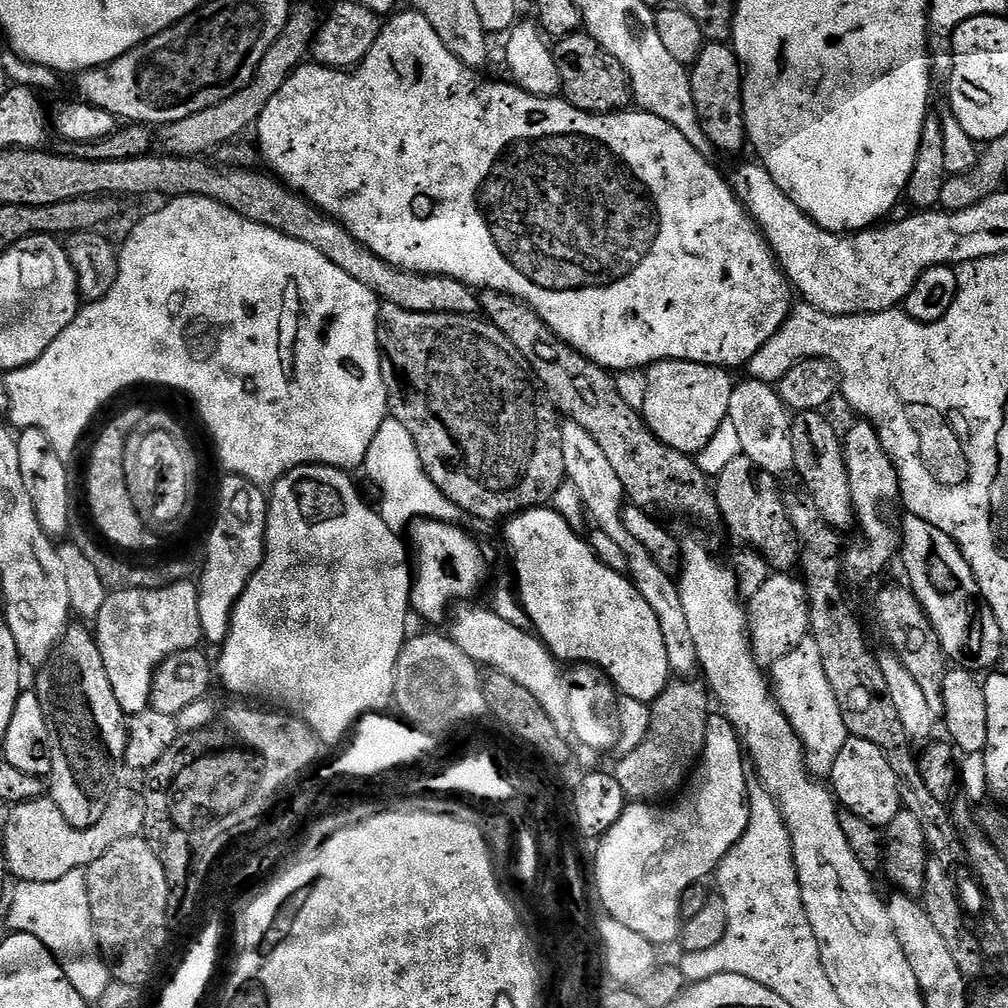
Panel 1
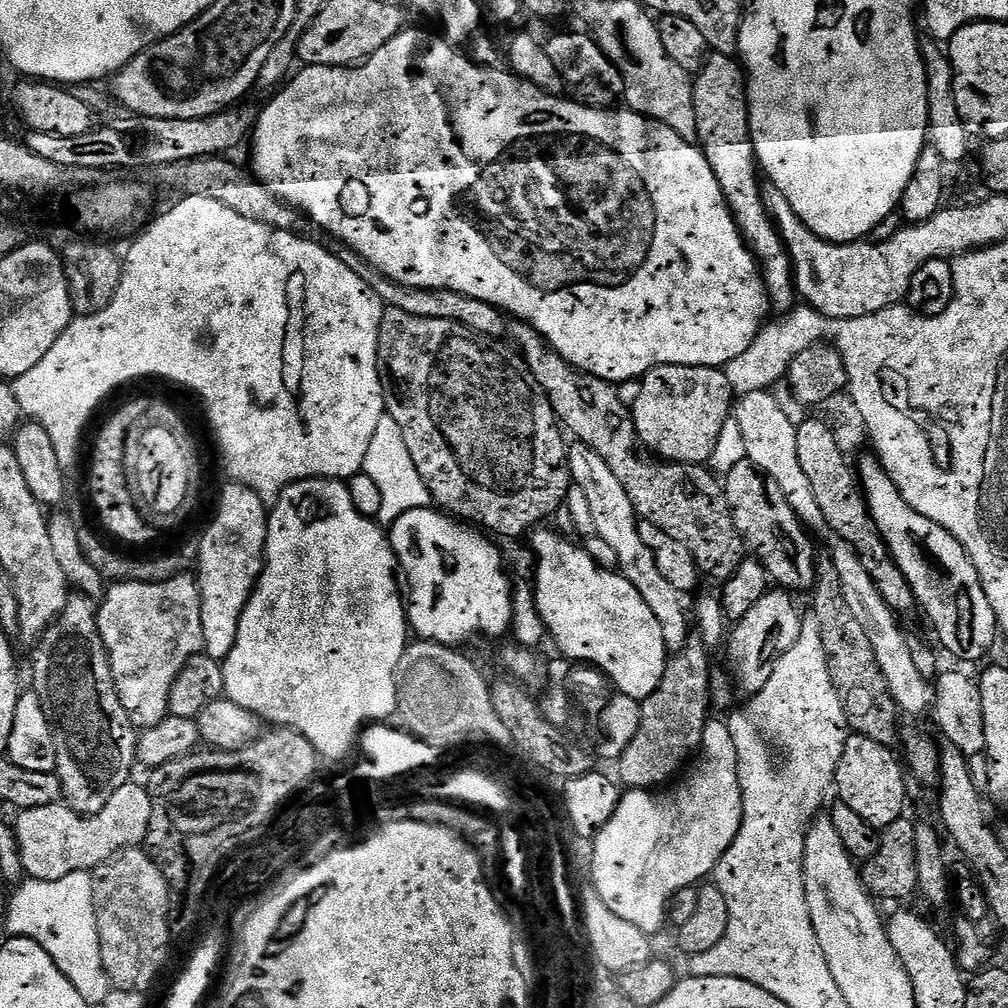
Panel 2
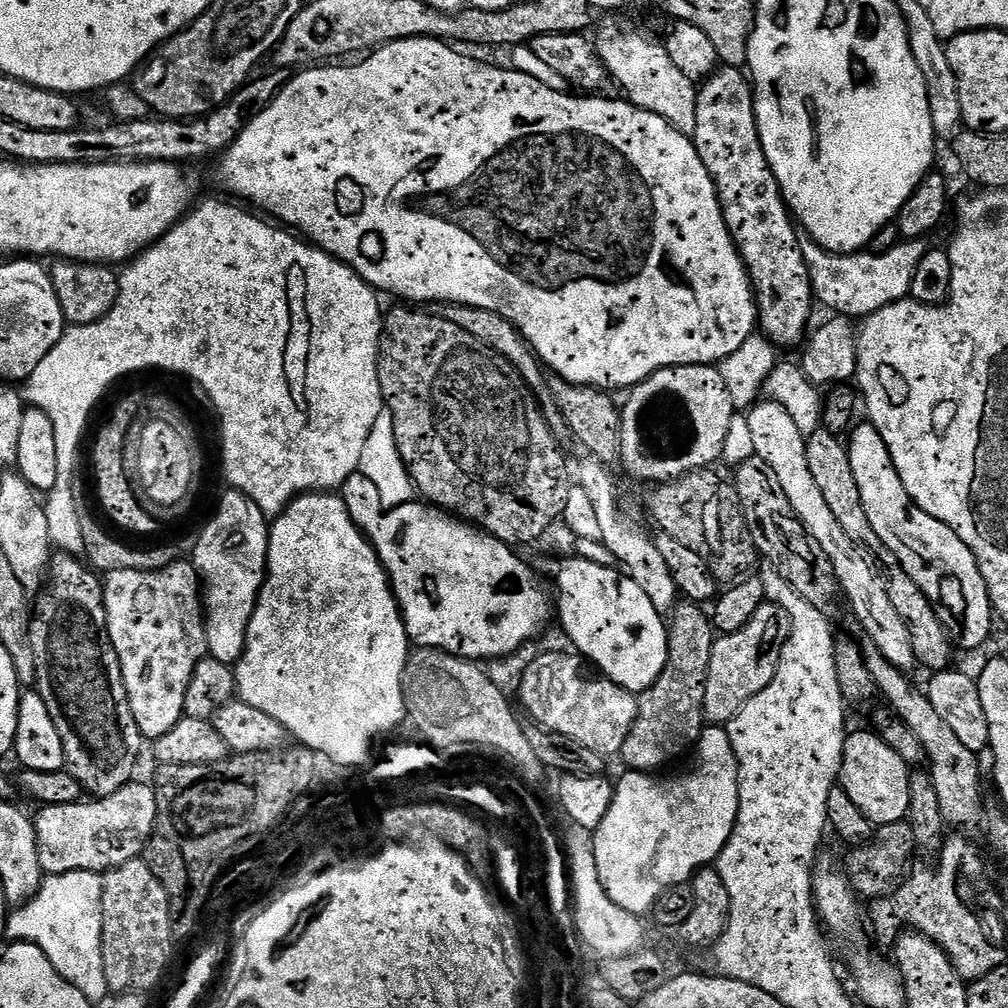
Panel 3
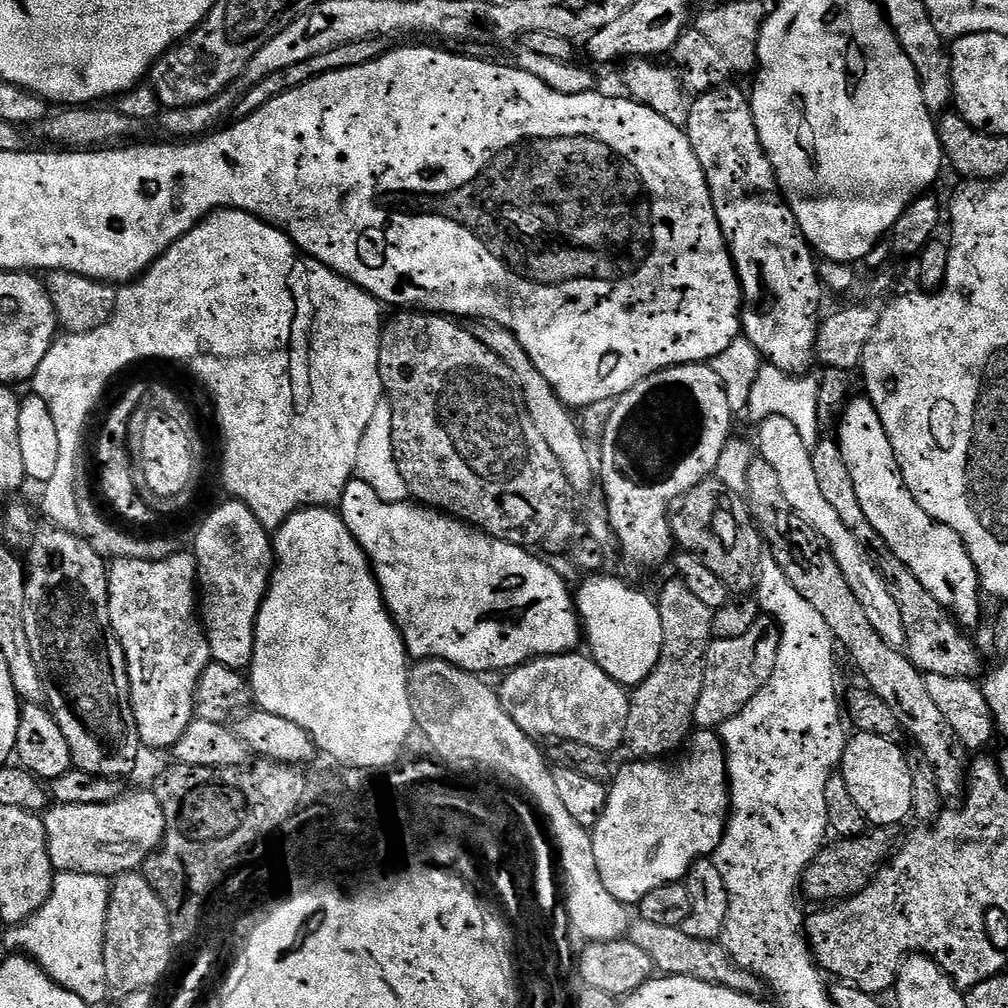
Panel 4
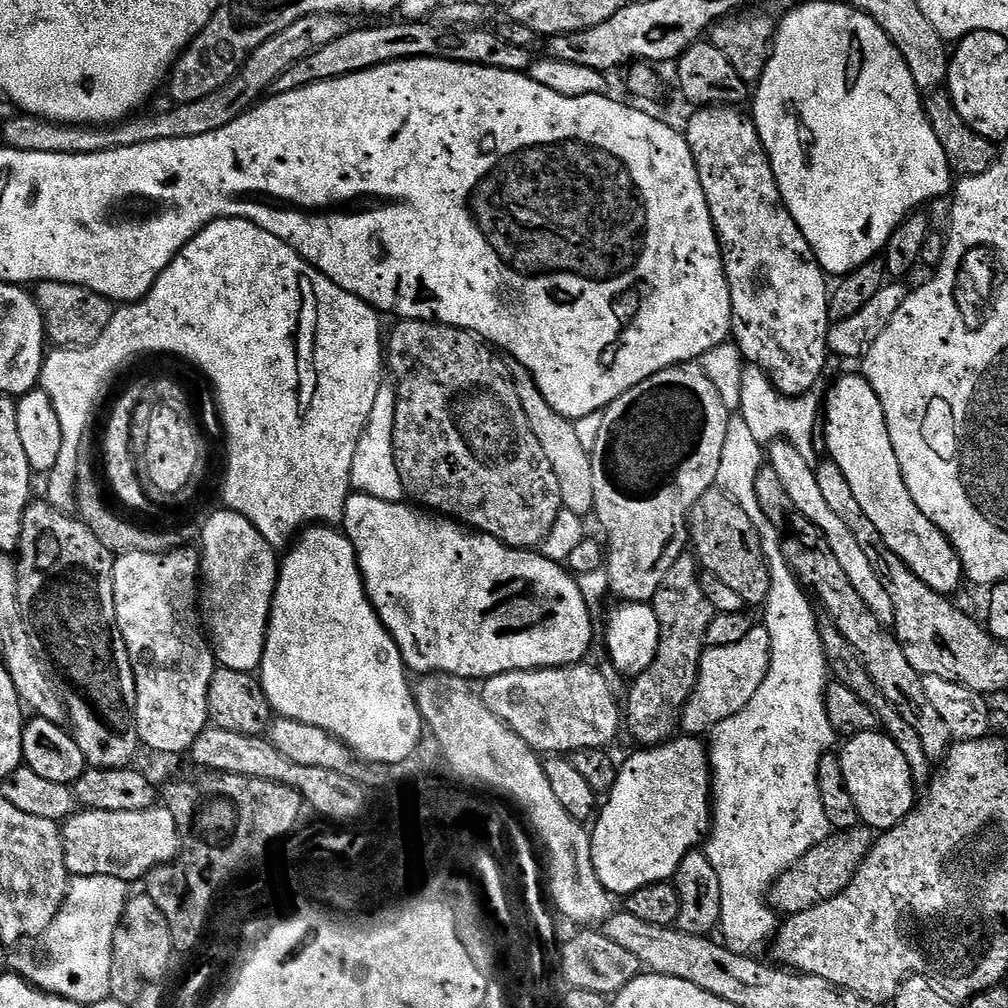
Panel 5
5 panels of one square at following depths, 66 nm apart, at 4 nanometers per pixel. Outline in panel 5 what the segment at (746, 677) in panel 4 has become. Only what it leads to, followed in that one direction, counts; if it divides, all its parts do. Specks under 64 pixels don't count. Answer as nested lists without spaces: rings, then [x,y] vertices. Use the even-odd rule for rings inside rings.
[[[754,626],[742,642],[734,646],[705,647],[698,656],[696,685],[683,706],[679,717],[679,727],[688,734],[708,734],[726,718],[738,714],[758,694],[758,686],[768,673],[768,663],[772,657],[770,634],[763,626]],[[704,651],[704,653],[703,653]],[[704,732],[704,733],[700,733]]]

